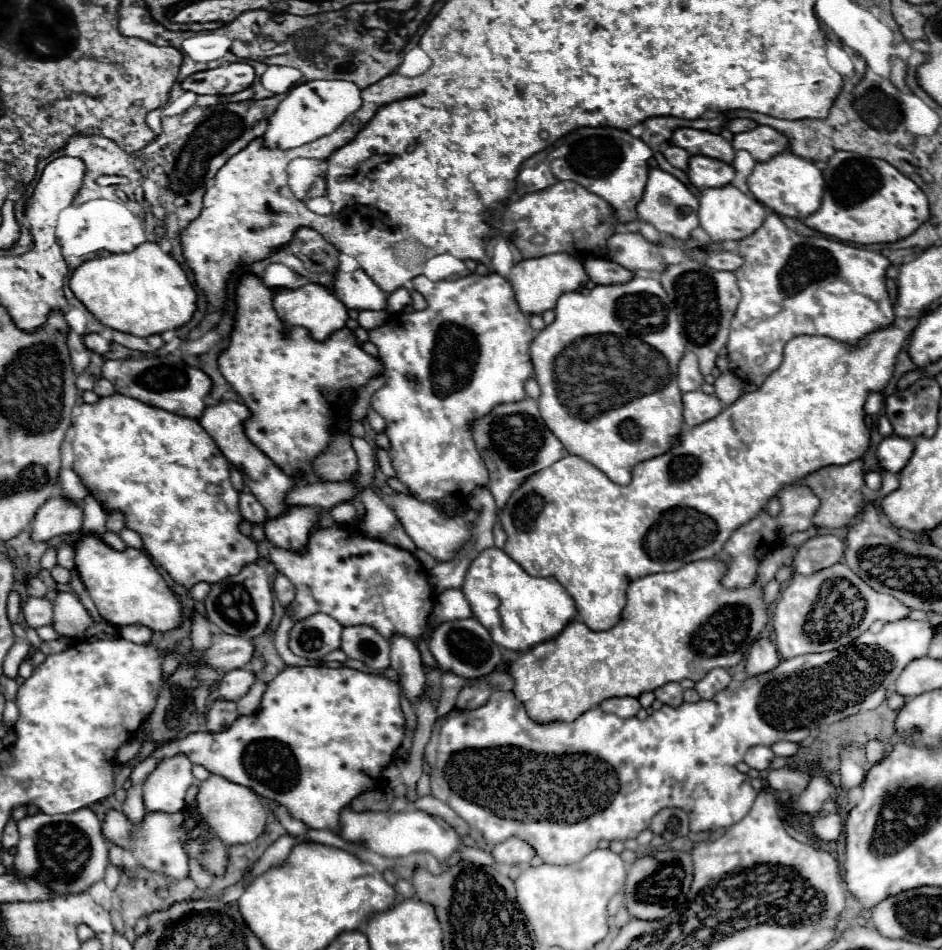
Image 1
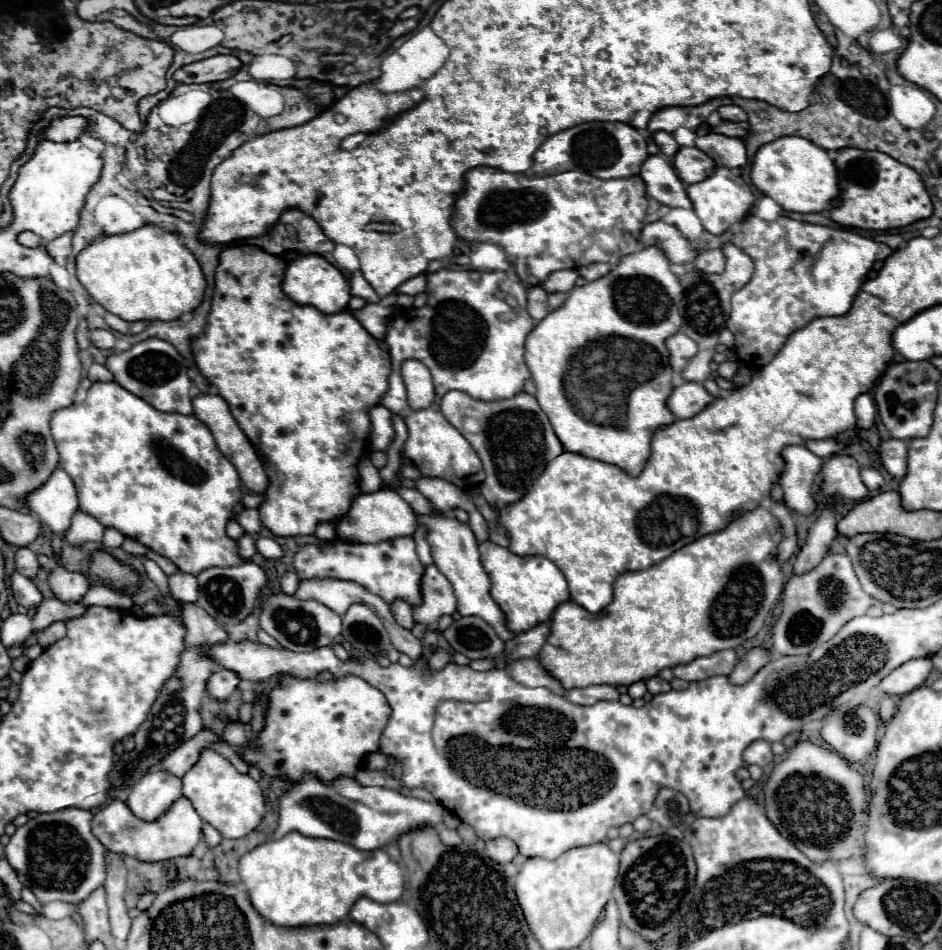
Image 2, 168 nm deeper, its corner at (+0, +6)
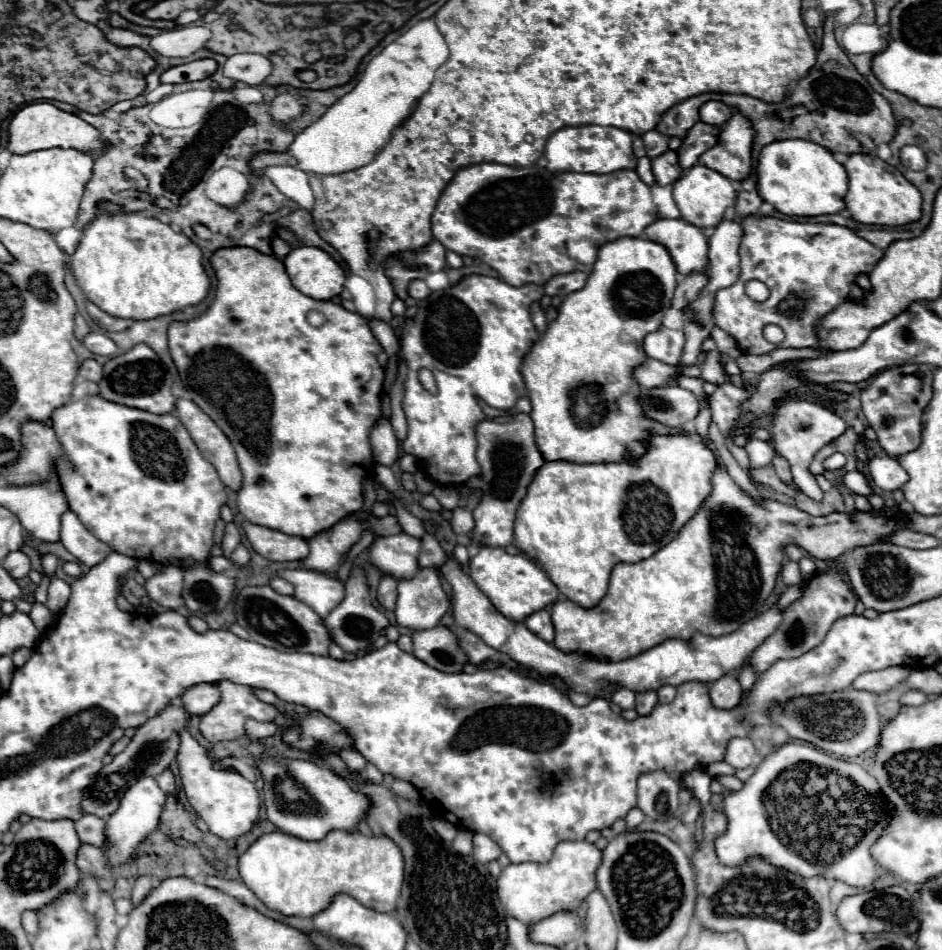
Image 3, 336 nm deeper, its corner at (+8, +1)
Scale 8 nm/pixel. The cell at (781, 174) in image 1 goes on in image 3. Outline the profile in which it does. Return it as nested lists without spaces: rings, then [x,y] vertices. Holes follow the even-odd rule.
[[[788,139],[766,145],[760,151],[756,173],[760,197],[770,205],[774,205],[774,209],[778,209],[784,215],[816,217],[838,213],[846,207],[844,203],[848,183],[846,169],[832,157],[832,153],[826,147],[814,141]]]

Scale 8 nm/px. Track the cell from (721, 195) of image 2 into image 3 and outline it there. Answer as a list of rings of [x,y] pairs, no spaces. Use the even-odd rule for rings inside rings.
[[[694,165],[690,171],[686,171],[686,175],[682,175],[678,181],[674,181],[672,195],[682,213],[682,219],[686,219],[688,223],[694,223],[696,227],[702,227],[702,229],[716,227],[718,219],[724,217],[724,211],[728,207],[732,207],[736,201],[736,191],[730,183],[730,179],[726,179],[718,171],[712,171],[704,165]]]

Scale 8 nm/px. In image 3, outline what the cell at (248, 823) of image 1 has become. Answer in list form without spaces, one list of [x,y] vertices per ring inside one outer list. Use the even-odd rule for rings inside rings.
[[[184,729],[180,731],[180,751],[178,751],[178,765],[180,765],[180,783],[186,791],[186,797],[196,815],[200,815],[208,829],[222,837],[222,839],[236,839],[252,829],[260,813],[260,797],[248,779],[244,779],[236,771],[218,771],[214,769],[212,761],[208,759],[206,751],[198,745],[198,741]]]

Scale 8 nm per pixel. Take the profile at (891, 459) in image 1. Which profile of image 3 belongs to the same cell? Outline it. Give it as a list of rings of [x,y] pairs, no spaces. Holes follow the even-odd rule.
[[[872,457],[868,461],[868,471],[872,483],[884,491],[896,491],[908,481],[908,473],[896,459],[890,457]]]

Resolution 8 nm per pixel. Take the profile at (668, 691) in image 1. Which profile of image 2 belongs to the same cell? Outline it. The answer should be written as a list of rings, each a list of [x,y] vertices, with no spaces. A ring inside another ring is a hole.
[[[658,676],[646,680],[646,686],[648,686],[648,692],[650,692],[650,694],[660,694],[660,692],[670,692],[670,690],[672,690],[670,682],[666,682],[666,680],[658,678]]]

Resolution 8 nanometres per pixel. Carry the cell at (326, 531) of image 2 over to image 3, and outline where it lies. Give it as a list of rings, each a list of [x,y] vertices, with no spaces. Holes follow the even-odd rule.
[[[244,521],[242,527],[254,551],[270,561],[298,561],[308,555],[308,541],[302,537],[292,537],[250,521]]]

